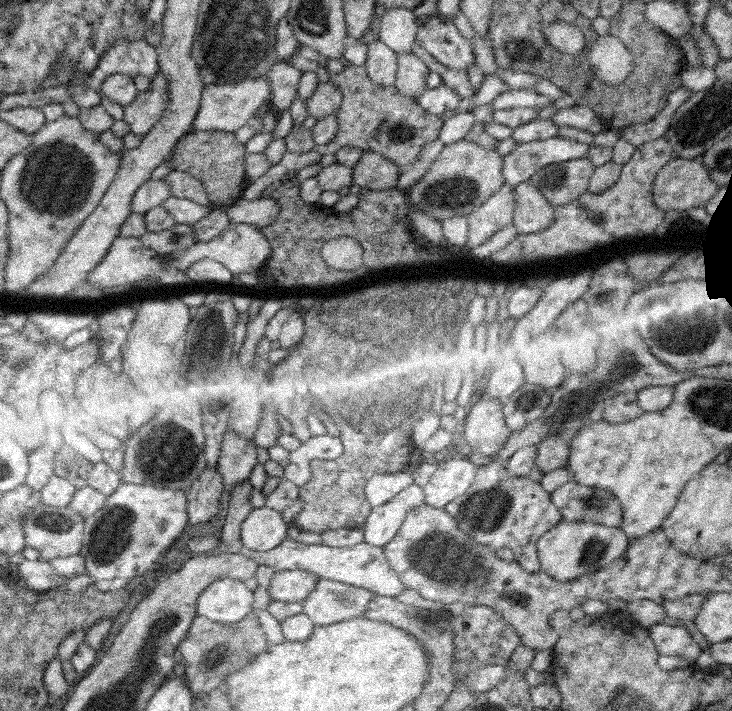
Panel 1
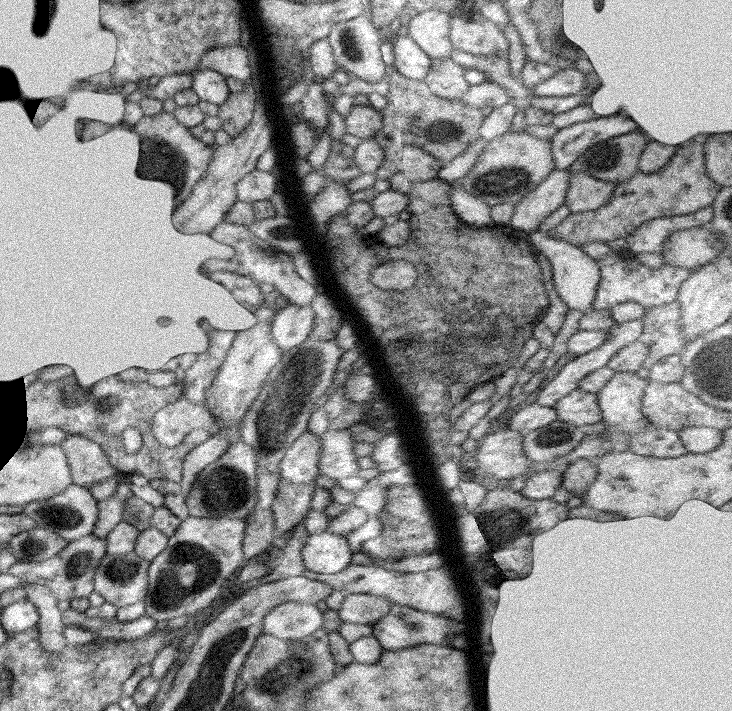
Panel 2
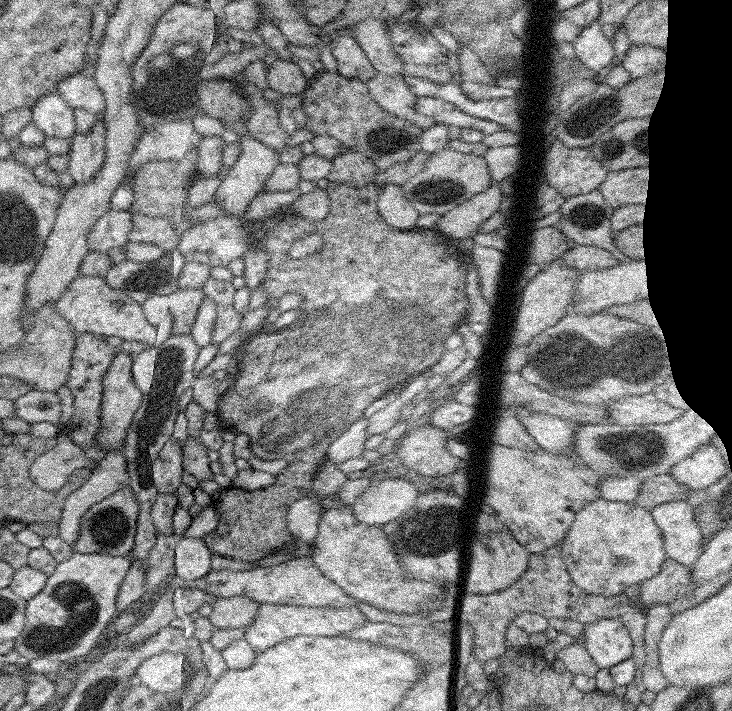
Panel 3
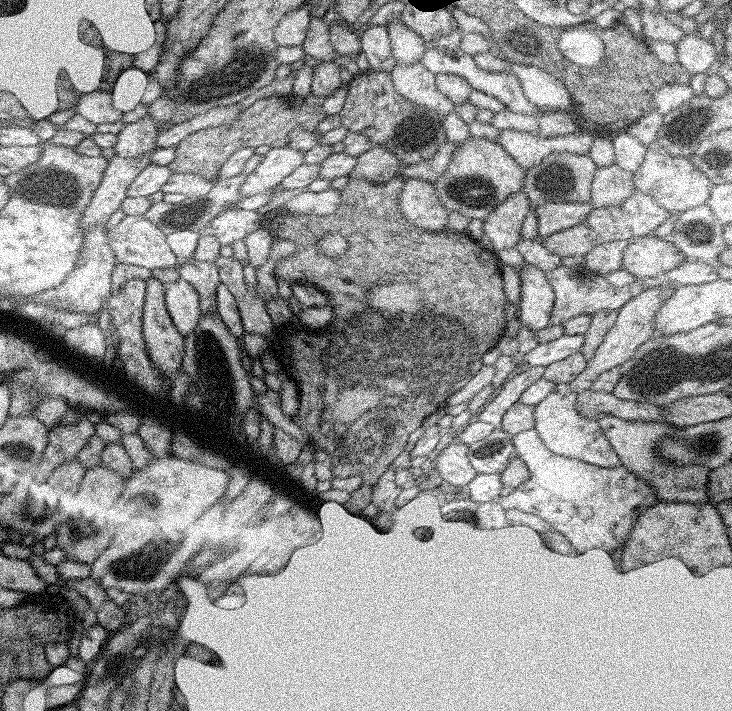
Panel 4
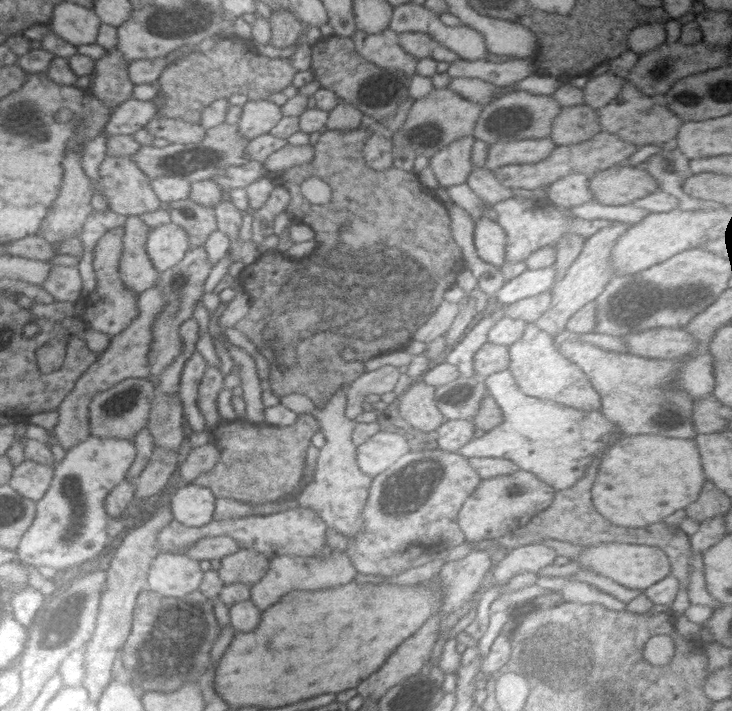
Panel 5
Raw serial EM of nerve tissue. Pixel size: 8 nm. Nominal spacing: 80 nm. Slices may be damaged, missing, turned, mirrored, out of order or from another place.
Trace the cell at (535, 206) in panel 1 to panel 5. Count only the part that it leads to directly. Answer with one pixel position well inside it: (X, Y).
(533, 151)

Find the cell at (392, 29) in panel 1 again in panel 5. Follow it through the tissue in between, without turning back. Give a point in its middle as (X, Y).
(371, 15)

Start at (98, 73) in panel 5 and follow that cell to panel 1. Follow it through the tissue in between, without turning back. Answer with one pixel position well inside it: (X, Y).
(148, 107)

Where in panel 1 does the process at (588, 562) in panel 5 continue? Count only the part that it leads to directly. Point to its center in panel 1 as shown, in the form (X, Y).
(723, 617)

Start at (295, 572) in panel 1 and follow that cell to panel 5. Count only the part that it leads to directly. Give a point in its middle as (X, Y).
(249, 567)

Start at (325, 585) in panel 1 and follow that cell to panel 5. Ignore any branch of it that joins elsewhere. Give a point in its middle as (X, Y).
(286, 575)

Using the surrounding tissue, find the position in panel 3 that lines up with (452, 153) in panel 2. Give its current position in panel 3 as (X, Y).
(388, 158)

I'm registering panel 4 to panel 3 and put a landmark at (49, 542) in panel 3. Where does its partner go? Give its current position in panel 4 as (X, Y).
(129, 439)

